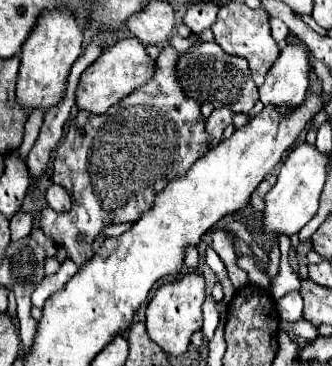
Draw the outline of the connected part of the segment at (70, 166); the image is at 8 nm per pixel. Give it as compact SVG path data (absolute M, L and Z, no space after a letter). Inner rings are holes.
M165 46L155 60L155 76L143 88L131 92L119 104L109 108L105 114L91 114L87 110L79 110L71 120L67 136L59 146L53 162L53 182L61 184L67 192L71 192L71 212L57 214L49 206L41 210L41 230L47 238L51 238L57 246L65 248L69 258L81 268L93 256L93 242L99 232L111 224L135 222L143 212L153 208L153 198L157 194L155 184L163 190L173 178L181 176L191 168L191 164L201 158L209 150L209 132L205 132L205 118L201 114L201 104L197 100L189 100L185 92L181 92L181 84L177 84L177 50L173 46ZM77 234L85 238L85 242L77 242Z

